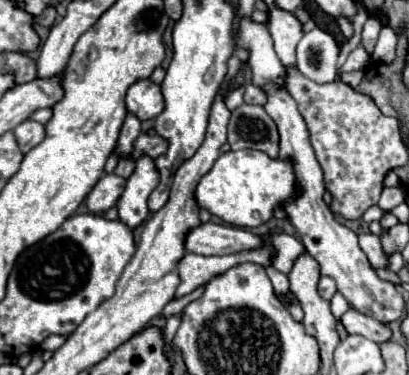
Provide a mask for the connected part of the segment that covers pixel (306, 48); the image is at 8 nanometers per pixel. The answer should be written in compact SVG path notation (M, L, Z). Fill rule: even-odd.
M315 28L307 32L297 46L297 68L317 84L333 82L337 78L337 54L337 40L329 32Z

